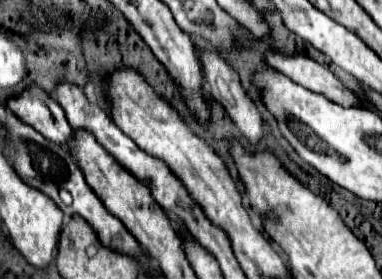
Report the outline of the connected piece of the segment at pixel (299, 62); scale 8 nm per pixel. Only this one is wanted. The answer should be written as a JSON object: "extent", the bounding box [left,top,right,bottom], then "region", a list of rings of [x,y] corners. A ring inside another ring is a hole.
{"extent":[267,54,363,108],"region":[[[267,54],[267,60],[269,64],[279,70],[281,74],[285,74],[287,78],[291,78],[293,82],[313,90],[313,92],[319,92],[323,94],[325,98],[337,102],[337,104],[343,104],[345,108],[351,108],[351,106],[363,106],[361,98],[351,92],[349,88],[345,88],[333,74],[329,68],[313,62],[311,58],[305,58],[305,56],[283,56],[283,54]]]}

